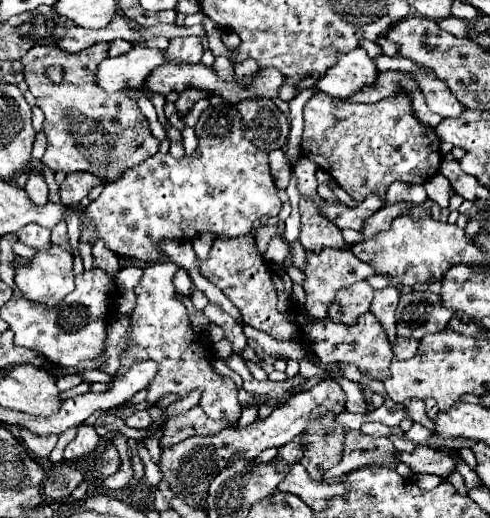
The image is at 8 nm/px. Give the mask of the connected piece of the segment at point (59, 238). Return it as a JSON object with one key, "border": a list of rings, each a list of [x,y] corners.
{"border":[[[58,223],[54,229],[52,229],[52,243],[54,245],[66,245],[66,251],[72,253],[72,247],[68,243],[68,235],[66,235],[66,223]]]}

